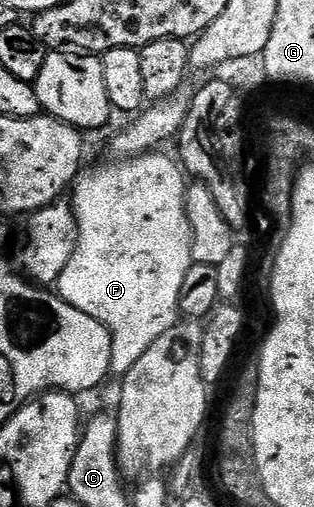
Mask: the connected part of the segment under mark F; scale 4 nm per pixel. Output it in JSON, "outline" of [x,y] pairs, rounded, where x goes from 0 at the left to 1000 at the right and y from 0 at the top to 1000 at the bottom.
{"outline":[[[490,296],[455,308],[363,314],[363,323],[274,329],[226,365],[226,400],[245,424],[245,483],[175,568],[194,590],[239,604],[239,611],[290,619],[303,635],[347,653],[360,669],[354,734],[373,746],[411,736],[506,659],[532,659],[545,643],[570,637],[583,548],[596,548],[596,533],[615,523],[615,464],[589,410],[596,347],[554,310],[548,316],[519,302]]]}

